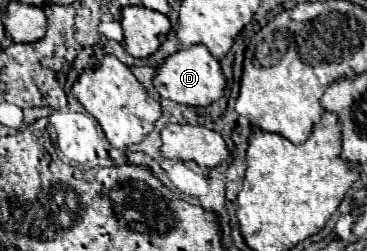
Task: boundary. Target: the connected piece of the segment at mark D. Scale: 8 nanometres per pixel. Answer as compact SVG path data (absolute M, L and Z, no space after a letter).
M192 45L188 49L180 49L164 59L164 63L156 69L152 79L154 89L160 93L162 99L170 99L174 103L184 105L210 105L222 97L226 79L222 75L220 63L210 55L204 45Z

